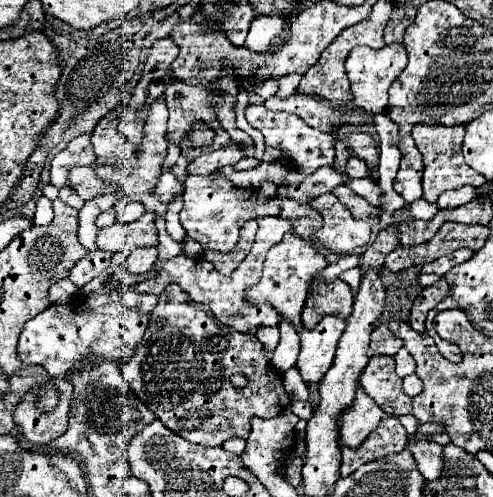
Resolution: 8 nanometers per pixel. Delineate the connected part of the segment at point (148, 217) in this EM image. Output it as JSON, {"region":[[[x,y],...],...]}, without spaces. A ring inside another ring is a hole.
{"region":[[[145,212],[134,223],[116,223],[112,227],[98,231],[98,249],[110,253],[132,253],[140,245],[156,245],[156,225],[154,215]],[[122,227],[122,229],[120,229]]]}

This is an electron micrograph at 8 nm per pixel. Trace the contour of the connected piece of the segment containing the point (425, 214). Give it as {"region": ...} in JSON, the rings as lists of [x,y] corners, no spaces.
{"region":[[[416,199],[412,205],[410,205],[410,215],[414,217],[414,219],[432,219],[436,213],[438,213],[440,209],[436,207],[436,205],[432,205],[432,203],[428,203],[426,199]]]}

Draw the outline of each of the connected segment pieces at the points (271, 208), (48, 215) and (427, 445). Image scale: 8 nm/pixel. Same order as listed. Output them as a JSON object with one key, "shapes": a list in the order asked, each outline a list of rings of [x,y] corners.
{"shapes":[[[[188,175],[184,181],[184,209],[180,213],[180,223],[186,229],[190,239],[196,239],[204,249],[216,249],[228,253],[238,243],[238,231],[242,223],[248,219],[263,216],[280,216],[281,203],[279,196],[265,197],[254,189],[240,189],[234,187],[228,179],[218,177],[198,177]]],[[[44,197],[38,199],[36,205],[36,215],[34,215],[34,225],[50,225],[54,218],[52,203]]],[[[422,439],[422,441],[410,441],[406,447],[412,453],[416,467],[424,475],[424,479],[428,481],[438,479],[438,475],[442,473],[442,465],[444,465],[444,459],[440,455],[440,445]]]]}

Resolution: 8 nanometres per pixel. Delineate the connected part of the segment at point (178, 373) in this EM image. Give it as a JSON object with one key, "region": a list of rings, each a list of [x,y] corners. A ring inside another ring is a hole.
{"region":[[[172,283],[166,289],[168,291],[160,295],[154,313],[150,315],[150,325],[142,343],[136,347],[132,359],[124,365],[124,379],[130,391],[138,395],[138,399],[156,415],[158,421],[190,443],[216,447],[230,437],[248,439],[252,417],[272,419],[290,405],[290,395],[282,385],[282,375],[278,375],[278,371],[268,363],[264,349],[254,335],[244,335],[224,325],[218,325],[216,331],[204,327],[204,323],[198,327],[192,317],[184,317],[184,293],[180,287]],[[234,373],[244,373],[248,377],[248,385],[244,389],[236,389],[230,383]]]}

